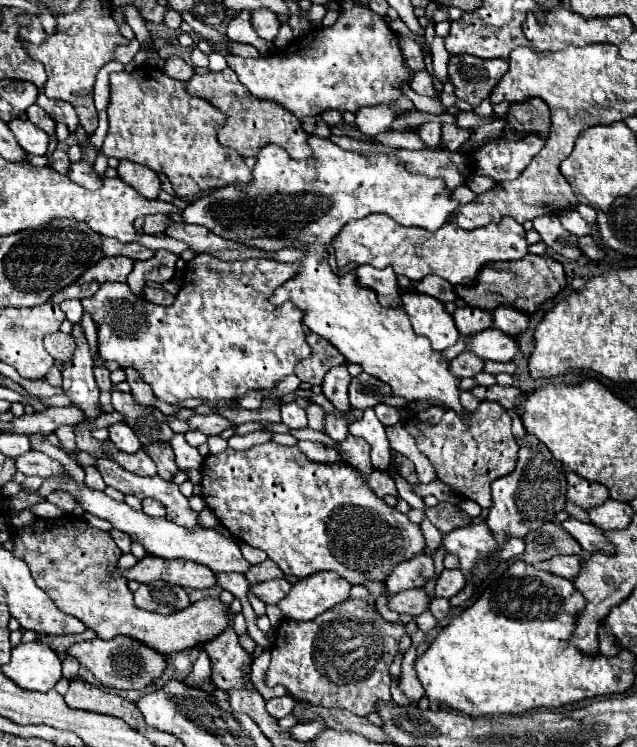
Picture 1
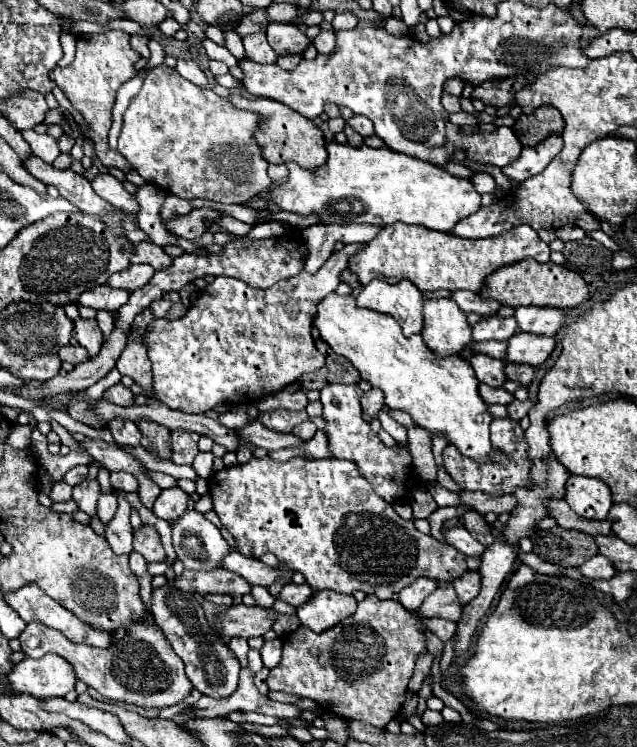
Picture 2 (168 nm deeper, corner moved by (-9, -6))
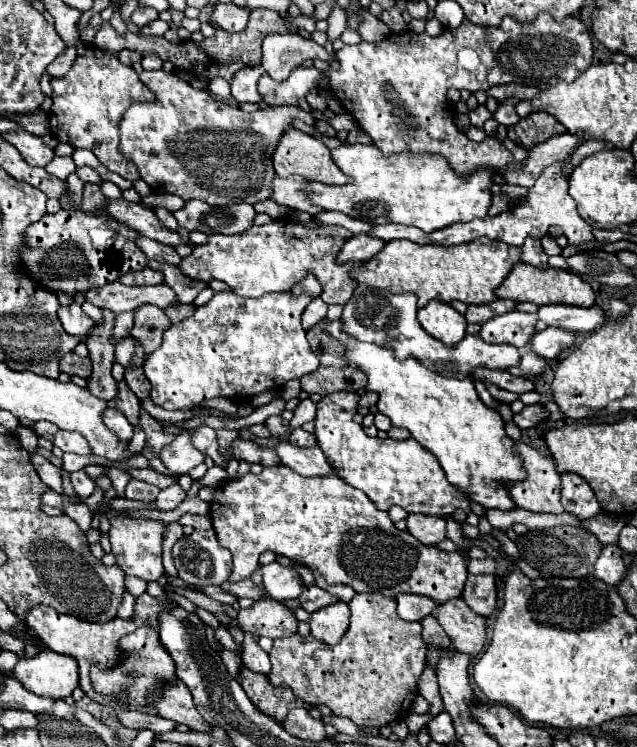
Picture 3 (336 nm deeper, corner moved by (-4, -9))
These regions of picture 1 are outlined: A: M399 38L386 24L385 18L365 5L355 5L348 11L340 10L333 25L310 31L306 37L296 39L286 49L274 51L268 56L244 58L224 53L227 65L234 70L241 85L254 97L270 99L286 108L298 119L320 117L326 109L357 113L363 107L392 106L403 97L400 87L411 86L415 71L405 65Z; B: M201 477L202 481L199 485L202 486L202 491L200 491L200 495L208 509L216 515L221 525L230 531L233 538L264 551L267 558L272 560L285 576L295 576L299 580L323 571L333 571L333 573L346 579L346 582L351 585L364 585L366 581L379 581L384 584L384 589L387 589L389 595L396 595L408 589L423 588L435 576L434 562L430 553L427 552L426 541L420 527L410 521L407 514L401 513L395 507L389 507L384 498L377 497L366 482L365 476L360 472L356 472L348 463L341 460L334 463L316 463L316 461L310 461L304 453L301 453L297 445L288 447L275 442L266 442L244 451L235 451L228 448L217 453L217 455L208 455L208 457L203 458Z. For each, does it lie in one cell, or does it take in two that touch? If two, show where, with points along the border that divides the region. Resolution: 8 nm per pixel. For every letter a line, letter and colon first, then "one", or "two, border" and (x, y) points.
A: one
B: two, border (427, 553), (418, 554), (401, 562), (387, 576), (384, 584)

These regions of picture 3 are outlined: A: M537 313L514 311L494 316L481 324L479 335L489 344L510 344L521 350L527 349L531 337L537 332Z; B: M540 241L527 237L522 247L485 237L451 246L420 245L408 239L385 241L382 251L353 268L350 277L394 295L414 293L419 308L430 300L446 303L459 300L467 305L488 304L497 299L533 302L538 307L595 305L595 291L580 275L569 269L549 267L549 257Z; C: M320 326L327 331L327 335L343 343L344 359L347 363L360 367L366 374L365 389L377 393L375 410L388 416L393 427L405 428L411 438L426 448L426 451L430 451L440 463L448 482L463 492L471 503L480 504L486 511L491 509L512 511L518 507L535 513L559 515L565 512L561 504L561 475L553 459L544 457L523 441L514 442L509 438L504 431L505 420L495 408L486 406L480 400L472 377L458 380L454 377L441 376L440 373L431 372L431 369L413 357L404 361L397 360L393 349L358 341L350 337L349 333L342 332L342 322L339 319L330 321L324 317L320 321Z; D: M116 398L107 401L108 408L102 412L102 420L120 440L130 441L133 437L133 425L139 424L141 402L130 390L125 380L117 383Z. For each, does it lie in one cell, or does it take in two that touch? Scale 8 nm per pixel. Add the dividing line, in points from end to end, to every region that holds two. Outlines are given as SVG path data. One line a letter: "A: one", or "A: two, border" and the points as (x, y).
A: one
B: two, border (549, 267), (540, 269), (534, 264), (519, 261), (494, 291), (497, 298)
C: two, border (514, 442), (513, 448), (526, 473), (523, 480), (512, 482), (507, 487), (517, 506)
D: two, border (108, 407), (117, 409), (133, 424)

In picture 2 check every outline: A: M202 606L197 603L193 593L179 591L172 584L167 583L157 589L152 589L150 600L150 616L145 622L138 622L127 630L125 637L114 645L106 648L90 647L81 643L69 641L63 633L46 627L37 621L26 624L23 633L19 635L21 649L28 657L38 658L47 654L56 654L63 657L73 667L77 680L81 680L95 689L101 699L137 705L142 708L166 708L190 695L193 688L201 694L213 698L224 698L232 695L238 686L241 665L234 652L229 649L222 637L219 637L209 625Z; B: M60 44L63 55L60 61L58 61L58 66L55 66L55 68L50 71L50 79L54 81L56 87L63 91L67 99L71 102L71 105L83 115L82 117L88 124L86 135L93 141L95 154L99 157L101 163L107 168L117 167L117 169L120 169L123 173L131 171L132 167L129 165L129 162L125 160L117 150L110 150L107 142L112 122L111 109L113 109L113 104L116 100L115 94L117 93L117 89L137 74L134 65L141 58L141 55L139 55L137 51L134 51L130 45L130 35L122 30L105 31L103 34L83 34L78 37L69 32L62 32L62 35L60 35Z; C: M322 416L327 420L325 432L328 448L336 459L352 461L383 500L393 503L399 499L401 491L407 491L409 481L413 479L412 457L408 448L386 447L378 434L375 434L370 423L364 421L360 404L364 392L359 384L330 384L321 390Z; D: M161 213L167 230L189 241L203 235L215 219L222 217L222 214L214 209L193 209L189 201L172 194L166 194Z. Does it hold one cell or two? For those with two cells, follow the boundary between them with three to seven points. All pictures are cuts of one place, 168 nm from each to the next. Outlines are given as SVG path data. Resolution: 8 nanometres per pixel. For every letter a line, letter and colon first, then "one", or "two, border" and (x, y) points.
A: two, border (151, 617), (163, 633), (172, 650), (182, 660), (184, 673), (193, 687)
B: two, border (77, 37), (75, 39), (75, 54), (72, 60), (67, 65), (58, 66)
C: one
D: two, border (192, 209), (182, 215), (170, 216), (164, 222)

